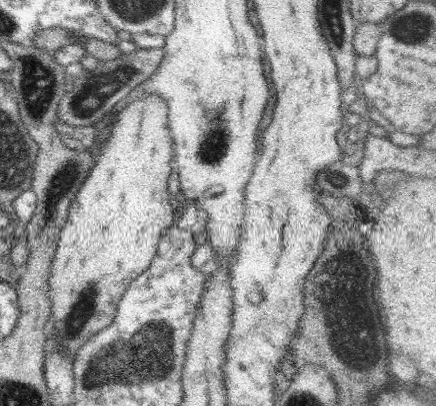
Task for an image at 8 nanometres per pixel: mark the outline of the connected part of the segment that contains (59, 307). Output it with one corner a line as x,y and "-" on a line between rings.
150,94
146,98
138,98
136,102
125,102
119,106
119,112
114,120
111,134
108,137
108,142
98,143
94,147
96,152
96,162
94,162
94,168
90,170
90,176
82,182
82,188
76,192
72,204
68,210
68,218
66,224
62,226
61,233
59,234
59,241
57,242
56,254
54,260
52,260
52,268
50,269
50,290
49,290
49,302
52,310
50,325
51,329
54,330
55,344
57,348
61,349
69,362
76,360
78,356
78,350
90,340
94,338
94,334
98,334
100,330
98,328
106,328
110,326
110,322
114,320
116,316
116,308
118,308
118,302
122,298
122,294
128,290
130,282
134,282
152,262
152,258
156,256
160,237
164,230
169,226
176,223
179,202
173,198
172,194
168,191
168,178
172,174
172,168
170,167
170,161
173,155
173,145
171,138
171,131
168,126
168,106
166,102
158,96
158,94

